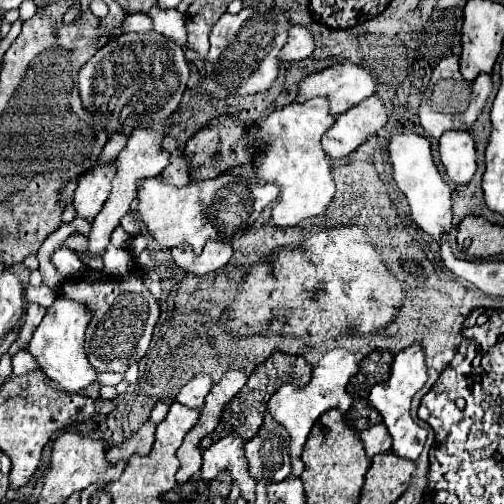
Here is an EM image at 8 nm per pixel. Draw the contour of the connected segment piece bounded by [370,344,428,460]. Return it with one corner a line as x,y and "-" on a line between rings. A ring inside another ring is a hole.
412,344
412,346
408,346
408,348
404,348
402,352
396,354
388,382
376,384
370,390
370,404
382,414
382,420
384,420
384,424
386,424
386,428
388,428
392,440
394,440
392,442
392,452
396,456
416,460
420,456
422,448
424,448
426,430
420,428
412,420
412,416
410,416
410,402
412,402
412,396
424,386
426,378
428,378
428,368
426,368
424,346
422,344
-
404,414
406,414
406,418
404,418

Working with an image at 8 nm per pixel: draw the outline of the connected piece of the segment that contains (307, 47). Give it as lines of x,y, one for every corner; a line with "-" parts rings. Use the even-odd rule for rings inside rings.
294,24
288,30
288,42
282,48
280,58
288,62
298,62
308,58
314,50
316,50
316,42
312,38
312,32
302,24

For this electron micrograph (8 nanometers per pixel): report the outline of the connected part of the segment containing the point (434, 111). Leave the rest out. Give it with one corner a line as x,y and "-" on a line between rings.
450,54
442,58
432,72
432,78
420,104
418,114
420,124
434,138
440,138
446,130
468,130
482,112
490,92
492,92
492,78
488,74
482,72
474,82
466,82
466,78
460,72
460,56

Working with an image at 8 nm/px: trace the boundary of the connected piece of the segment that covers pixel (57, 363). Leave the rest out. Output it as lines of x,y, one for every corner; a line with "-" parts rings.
56,298
56,302
48,308
46,316
42,318
40,326
34,330
34,336
28,344
28,352
36,358
42,372
62,390
80,394
86,386
96,382
96,370
90,366
86,352
84,352
84,330
90,322
92,314
86,310
84,304

